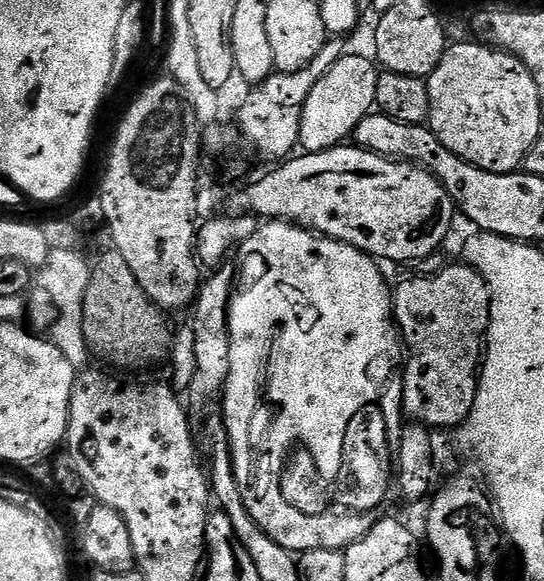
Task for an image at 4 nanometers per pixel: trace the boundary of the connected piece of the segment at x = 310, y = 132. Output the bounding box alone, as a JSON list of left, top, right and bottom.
[299,54,380,153]

